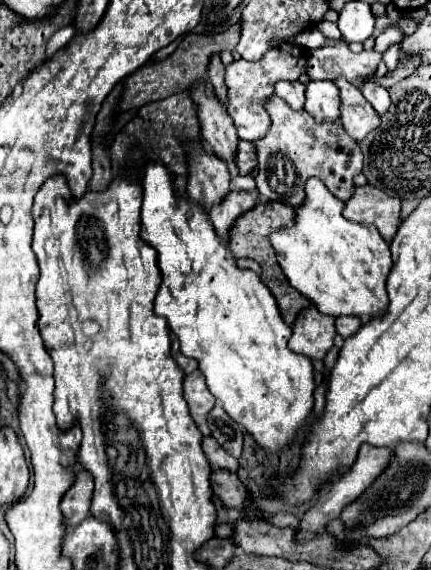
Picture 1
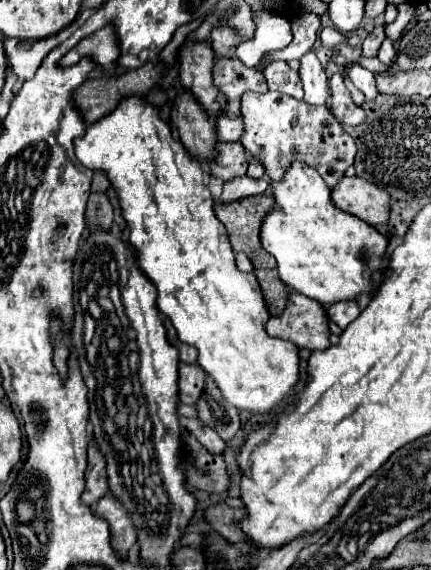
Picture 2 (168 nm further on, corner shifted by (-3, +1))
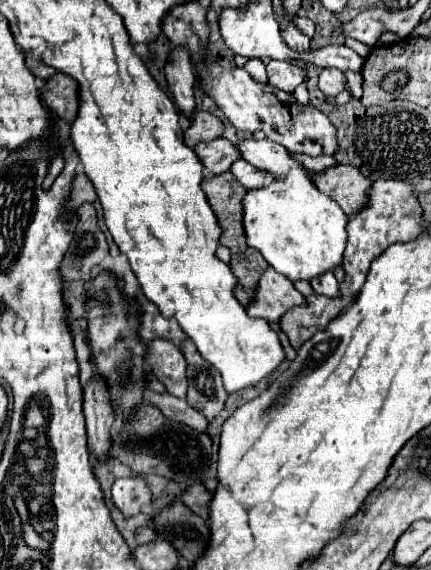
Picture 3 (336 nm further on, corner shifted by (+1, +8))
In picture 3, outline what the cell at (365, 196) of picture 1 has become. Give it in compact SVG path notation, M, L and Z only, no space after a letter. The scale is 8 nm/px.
M348 164L330 166L314 176L316 188L332 196L346 216L354 216L362 206L366 206L366 192L372 184L370 178L362 176L360 170Z

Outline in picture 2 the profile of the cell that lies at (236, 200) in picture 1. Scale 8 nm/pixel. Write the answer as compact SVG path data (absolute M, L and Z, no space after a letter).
M236 177L228 183L224 183L224 191L220 195L218 201L224 203L232 203L238 201L240 197L252 197L252 195L260 195L264 193L264 189L268 187L266 179L250 179L250 177Z

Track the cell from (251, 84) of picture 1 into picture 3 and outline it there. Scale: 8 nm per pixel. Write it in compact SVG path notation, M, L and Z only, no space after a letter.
M196 112L190 120L188 130L184 132L184 144L188 148L194 148L200 142L210 142L214 138L220 138L224 132L224 124L210 112Z

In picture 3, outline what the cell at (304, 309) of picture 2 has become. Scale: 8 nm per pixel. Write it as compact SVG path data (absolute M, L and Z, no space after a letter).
M268 268L256 286L256 302L248 304L248 316L264 318L264 320L274 320L278 322L280 316L294 308L294 306L304 306L306 298L294 288L294 284L278 274L276 270Z

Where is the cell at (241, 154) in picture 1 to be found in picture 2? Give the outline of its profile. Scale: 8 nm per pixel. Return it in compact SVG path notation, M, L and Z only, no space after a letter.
M238 141L216 145L216 159L210 165L212 175L220 177L222 181L230 181L234 177L246 175L246 169L248 169L246 149Z

